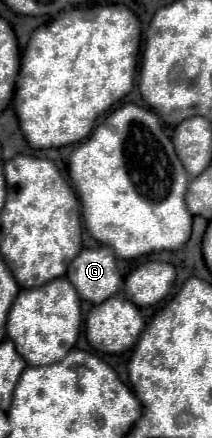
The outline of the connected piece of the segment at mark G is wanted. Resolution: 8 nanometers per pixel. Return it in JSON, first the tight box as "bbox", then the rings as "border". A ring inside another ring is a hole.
{"bbox":[66,246,122,304],"border":[[[108,246],[82,250],[68,266],[66,278],[76,286],[82,300],[100,304],[122,290],[122,276],[114,250]]]}

